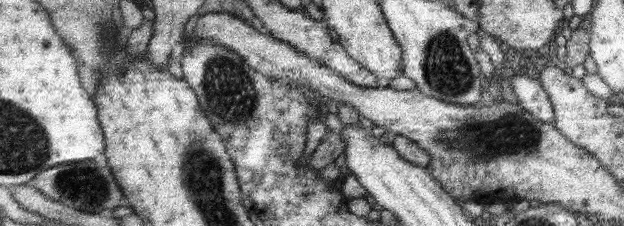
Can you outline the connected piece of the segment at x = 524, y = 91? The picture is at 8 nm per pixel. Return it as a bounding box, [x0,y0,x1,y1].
[510,74,553,123]

